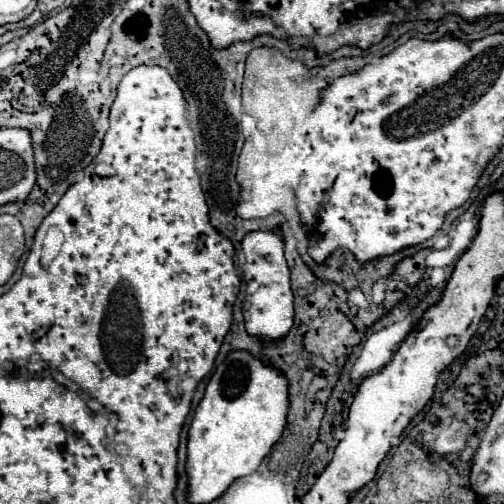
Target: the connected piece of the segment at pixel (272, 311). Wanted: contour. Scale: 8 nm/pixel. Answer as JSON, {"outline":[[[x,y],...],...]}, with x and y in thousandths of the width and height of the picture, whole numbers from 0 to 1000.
{"outline":[[[498,458],[482,470],[478,494],[490,514],[482,526],[482,550],[490,562],[482,625],[490,661],[514,665],[530,677],[550,677],[565,669],[581,645],[581,581],[573,565],[573,530],[562,510],[562,470],[554,458]]]}

